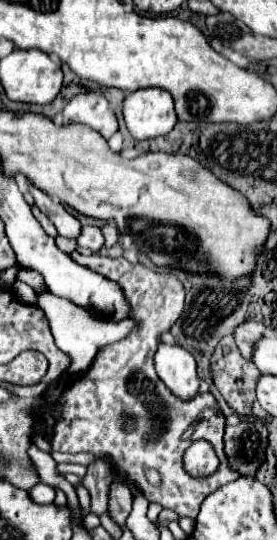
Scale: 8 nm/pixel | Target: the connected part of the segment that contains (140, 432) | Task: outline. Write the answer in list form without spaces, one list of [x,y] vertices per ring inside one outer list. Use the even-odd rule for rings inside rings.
[[[72,251],[70,257],[122,287],[122,293],[130,305],[128,317],[136,321],[136,327],[122,341],[98,349],[88,371],[80,379],[72,381],[70,387],[58,397],[54,411],[60,413],[60,419],[54,425],[50,445],[54,451],[64,453],[84,451],[106,455],[112,465],[116,465],[118,473],[140,487],[148,501],[160,503],[162,507],[176,511],[180,517],[196,519],[202,501],[218,487],[238,479],[240,473],[228,465],[222,441],[224,415],[214,397],[210,393],[198,393],[190,403],[174,399],[154,371],[154,353],[160,345],[160,335],[170,331],[184,311],[184,287],[172,271],[154,271],[142,263],[130,263],[124,257],[84,257],[78,251]],[[124,415],[136,417],[136,429],[132,433],[122,429]],[[192,423],[198,423],[192,439],[210,441],[220,457],[218,471],[208,479],[192,479],[182,467],[182,455],[190,441],[182,441],[180,437]],[[146,469],[156,469],[160,473],[158,487],[146,479]]]

